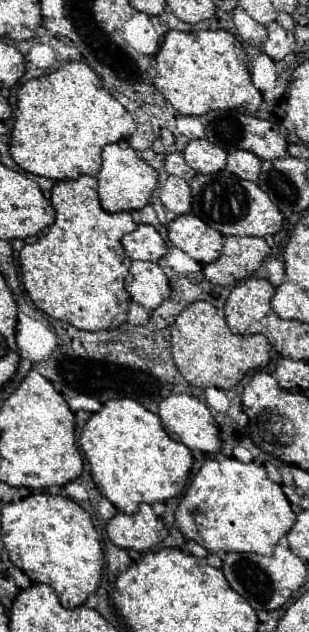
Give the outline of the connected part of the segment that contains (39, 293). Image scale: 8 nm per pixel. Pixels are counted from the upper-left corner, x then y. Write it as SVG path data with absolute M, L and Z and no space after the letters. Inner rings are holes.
M95 177L59 181L51 203L57 211L53 225L39 243L25 245L19 255L26 293L48 317L67 321L77 329L117 329L127 321L129 305L123 283L131 261L123 251L121 237L135 229L131 215L127 211L107 213L101 209Z

